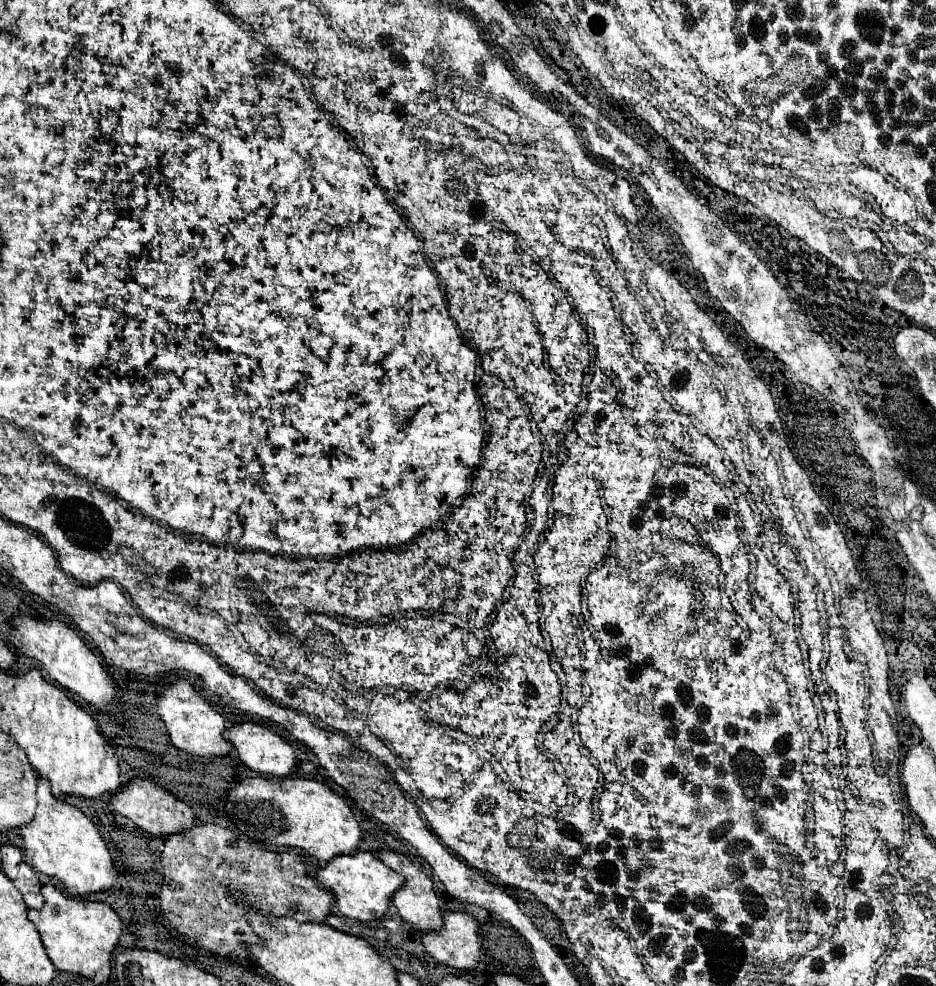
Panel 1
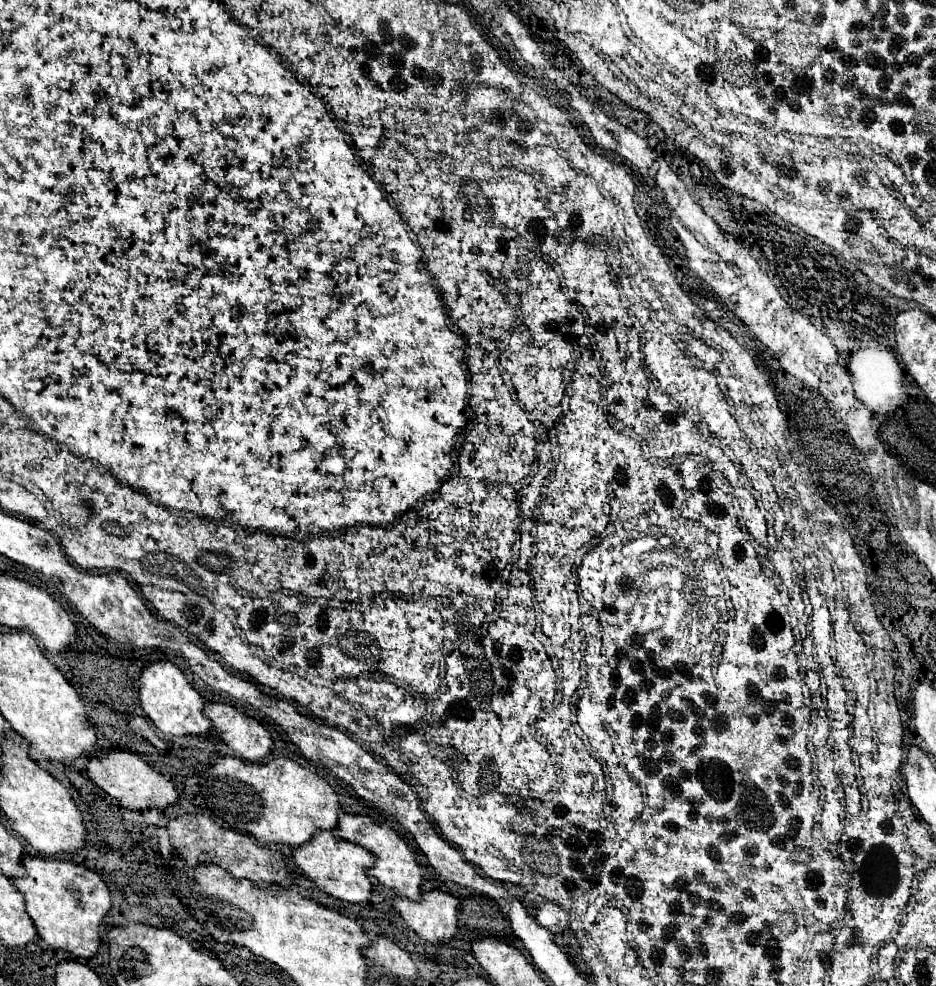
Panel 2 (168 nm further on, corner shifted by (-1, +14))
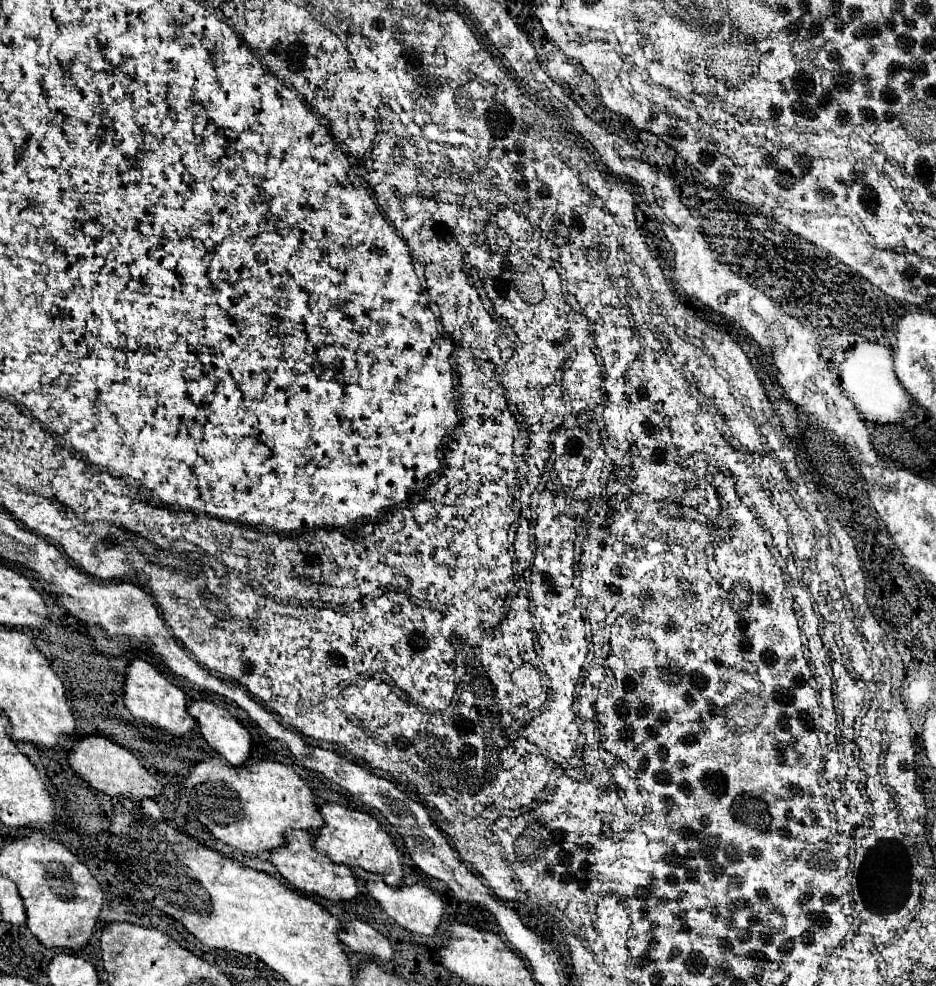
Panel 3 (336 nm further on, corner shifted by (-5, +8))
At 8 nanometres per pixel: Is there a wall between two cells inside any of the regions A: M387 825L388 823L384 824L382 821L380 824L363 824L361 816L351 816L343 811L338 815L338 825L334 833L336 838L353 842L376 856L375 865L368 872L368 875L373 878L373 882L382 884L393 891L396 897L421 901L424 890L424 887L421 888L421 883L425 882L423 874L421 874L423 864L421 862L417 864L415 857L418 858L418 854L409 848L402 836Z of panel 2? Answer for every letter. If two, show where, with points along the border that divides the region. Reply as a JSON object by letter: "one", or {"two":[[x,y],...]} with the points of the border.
{"A":"one"}

